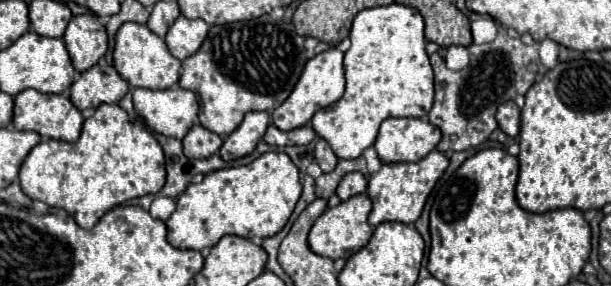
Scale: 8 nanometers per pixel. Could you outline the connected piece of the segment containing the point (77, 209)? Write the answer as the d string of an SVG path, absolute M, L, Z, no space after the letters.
M116 103L98 105L94 115L84 121L76 143L44 139L26 155L20 167L20 187L30 199L66 209L82 229L92 229L92 225L96 225L96 221L112 209L112 205L122 205L130 199L158 193L164 187L164 153L142 121L130 119L128 113Z

